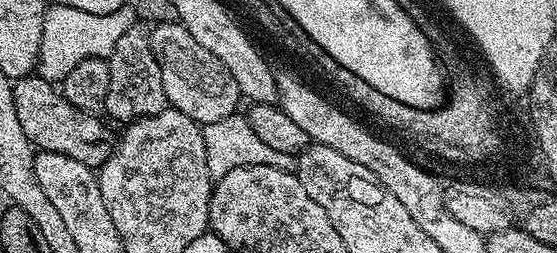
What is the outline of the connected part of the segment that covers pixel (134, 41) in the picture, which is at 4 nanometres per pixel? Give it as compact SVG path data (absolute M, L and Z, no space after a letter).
M135 24L116 40L116 48L108 59L110 75L108 76L108 96L104 107L121 124L129 124L135 118L156 116L167 109L168 103L164 92L164 80L160 76L160 64L152 52L150 30L145 25Z

